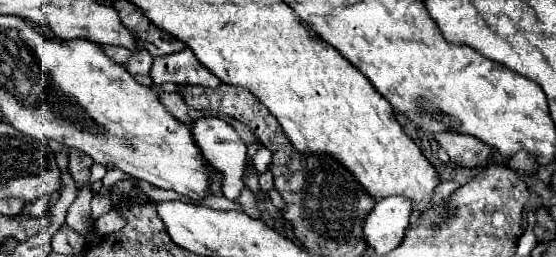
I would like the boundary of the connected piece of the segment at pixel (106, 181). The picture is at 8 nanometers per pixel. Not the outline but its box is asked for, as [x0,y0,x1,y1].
[103,166,131,191]

